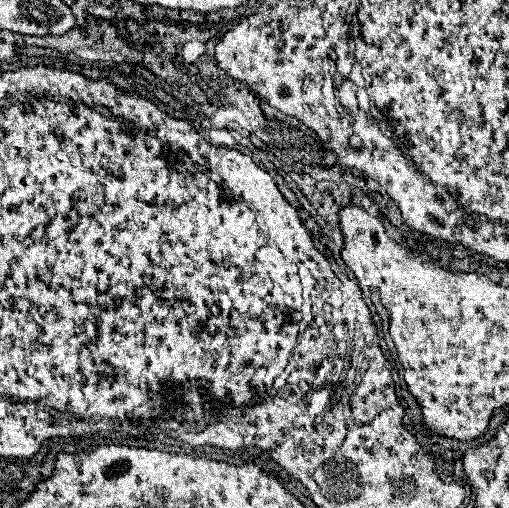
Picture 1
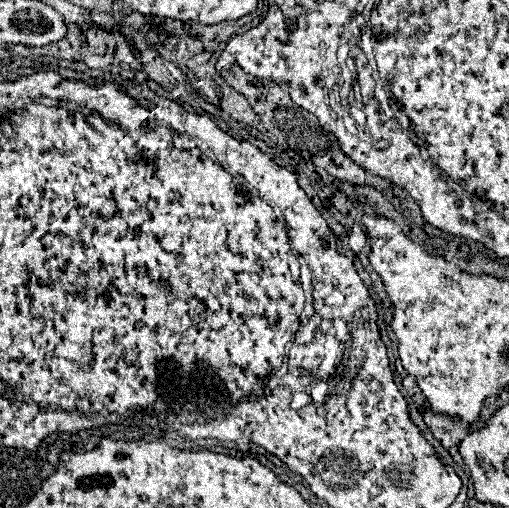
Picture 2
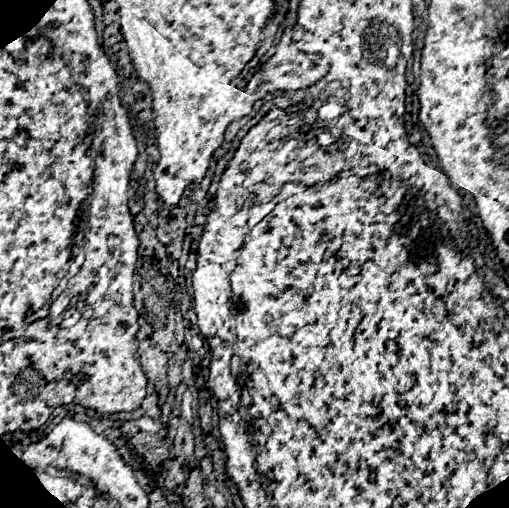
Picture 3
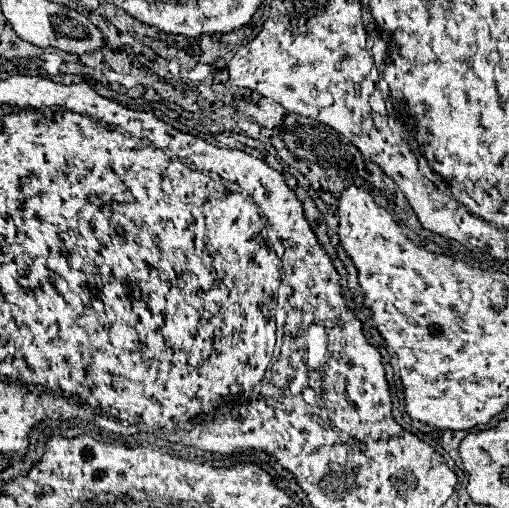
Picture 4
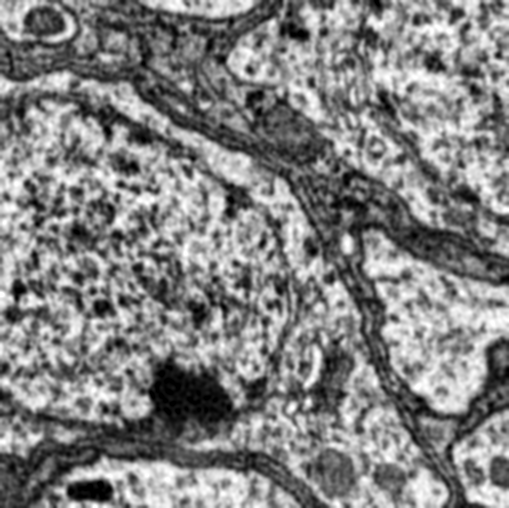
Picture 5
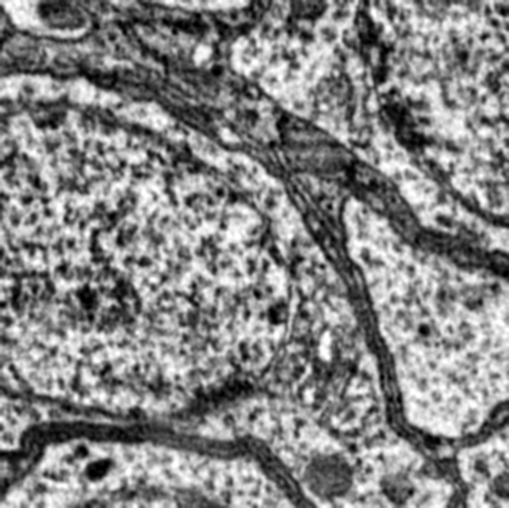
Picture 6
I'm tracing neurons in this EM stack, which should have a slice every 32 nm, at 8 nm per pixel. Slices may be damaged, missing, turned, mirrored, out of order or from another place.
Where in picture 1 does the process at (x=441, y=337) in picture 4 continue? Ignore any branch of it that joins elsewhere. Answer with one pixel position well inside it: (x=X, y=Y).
(x=467, y=346)

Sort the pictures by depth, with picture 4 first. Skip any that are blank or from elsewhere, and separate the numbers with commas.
4, 6, 1, 3, 2, 5

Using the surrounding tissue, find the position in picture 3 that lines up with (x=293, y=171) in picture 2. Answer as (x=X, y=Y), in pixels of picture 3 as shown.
(x=189, y=279)

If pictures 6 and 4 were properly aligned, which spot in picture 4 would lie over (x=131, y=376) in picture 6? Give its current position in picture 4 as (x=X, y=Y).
(x=138, y=384)

